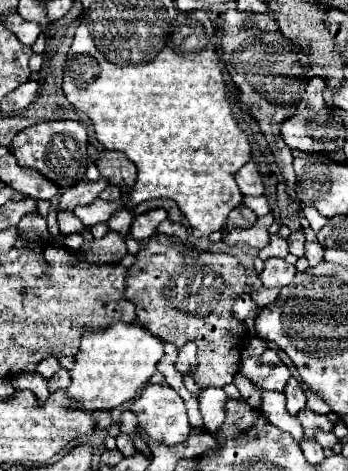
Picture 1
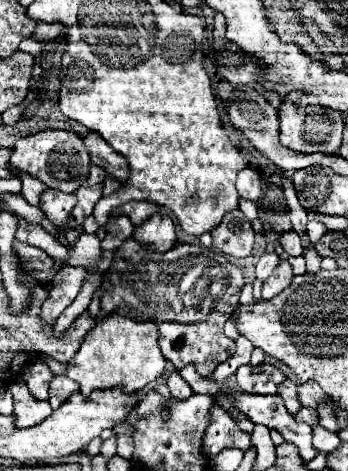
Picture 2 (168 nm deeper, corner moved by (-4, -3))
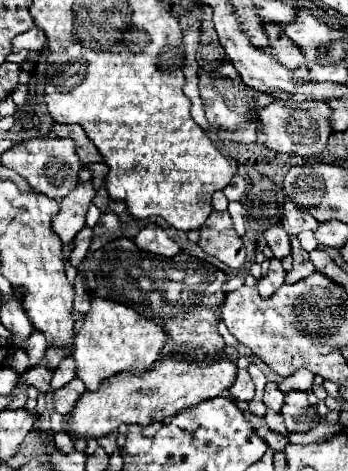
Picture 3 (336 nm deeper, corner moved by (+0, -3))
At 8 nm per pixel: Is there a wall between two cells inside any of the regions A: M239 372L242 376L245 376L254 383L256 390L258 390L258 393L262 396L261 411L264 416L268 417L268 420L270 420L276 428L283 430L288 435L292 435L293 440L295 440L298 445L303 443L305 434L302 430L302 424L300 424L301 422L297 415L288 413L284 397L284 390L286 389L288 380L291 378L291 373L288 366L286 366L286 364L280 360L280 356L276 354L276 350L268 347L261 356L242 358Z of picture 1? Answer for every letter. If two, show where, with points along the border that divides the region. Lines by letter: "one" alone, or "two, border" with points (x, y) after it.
A: two, border (255, 385), (269, 389), (283, 393)

